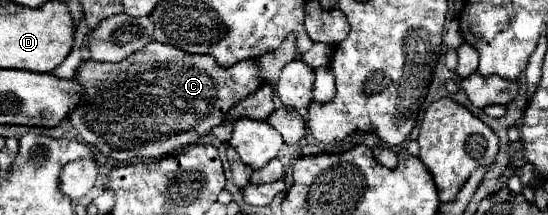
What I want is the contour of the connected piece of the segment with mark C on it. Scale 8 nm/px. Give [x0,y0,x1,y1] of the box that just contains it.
[70,42,262,162]

